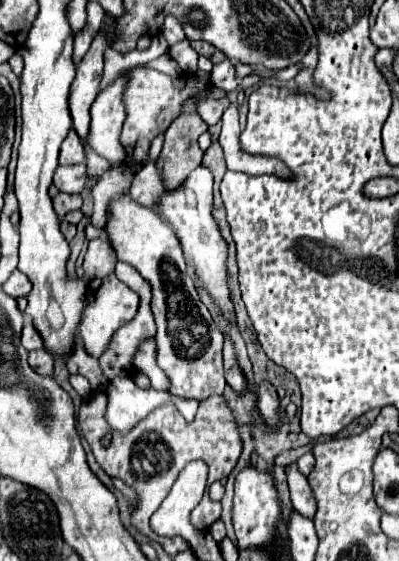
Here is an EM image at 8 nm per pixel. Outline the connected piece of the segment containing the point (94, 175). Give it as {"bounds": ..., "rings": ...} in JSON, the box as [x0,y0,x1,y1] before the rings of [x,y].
{"bounds":[86,148,110,180],"rings":[[[86,148],[86,154],[88,154],[88,178],[90,180],[98,180],[108,168],[110,168],[110,162],[106,162],[104,158],[98,158],[92,150]]]}

